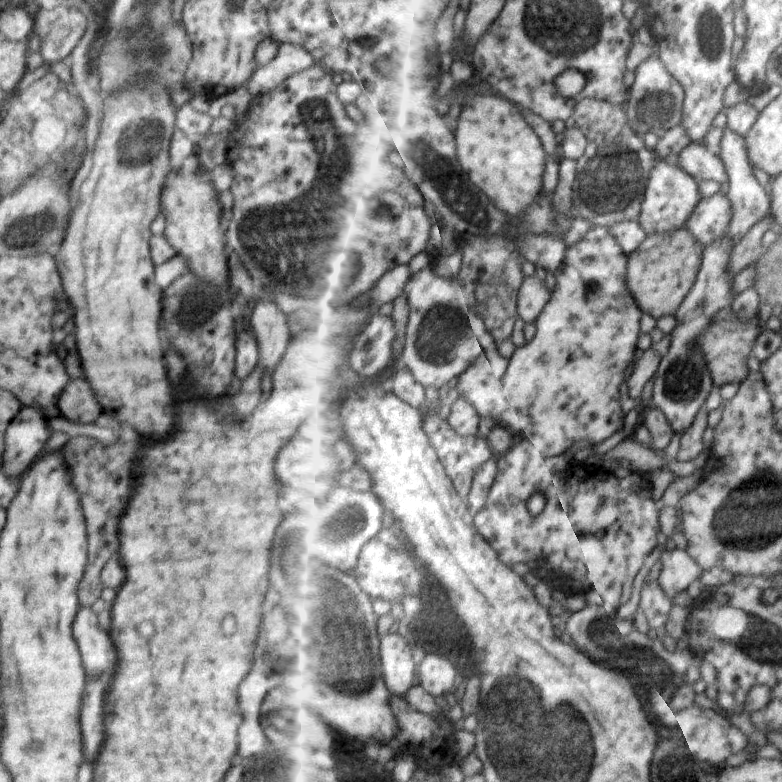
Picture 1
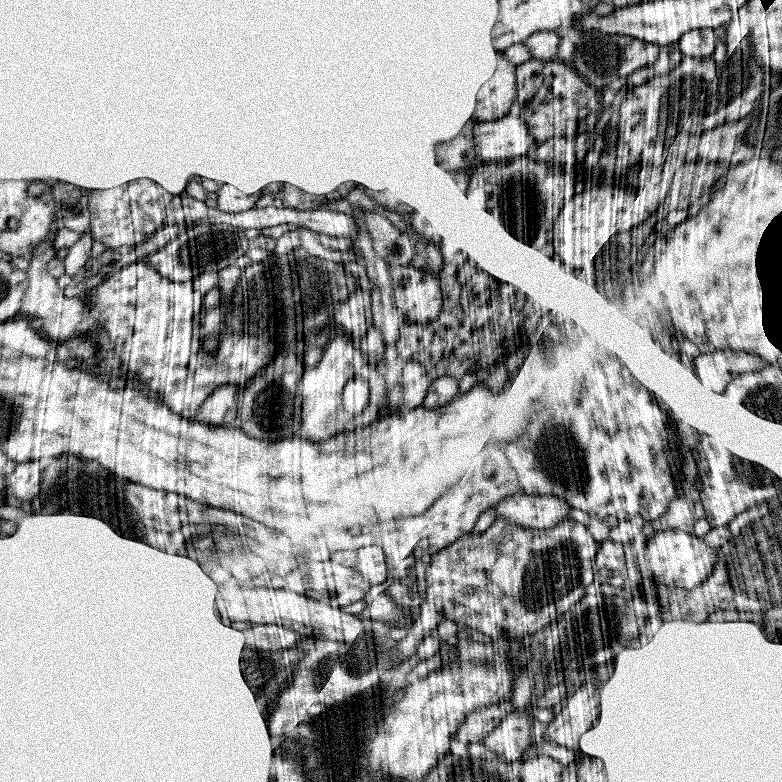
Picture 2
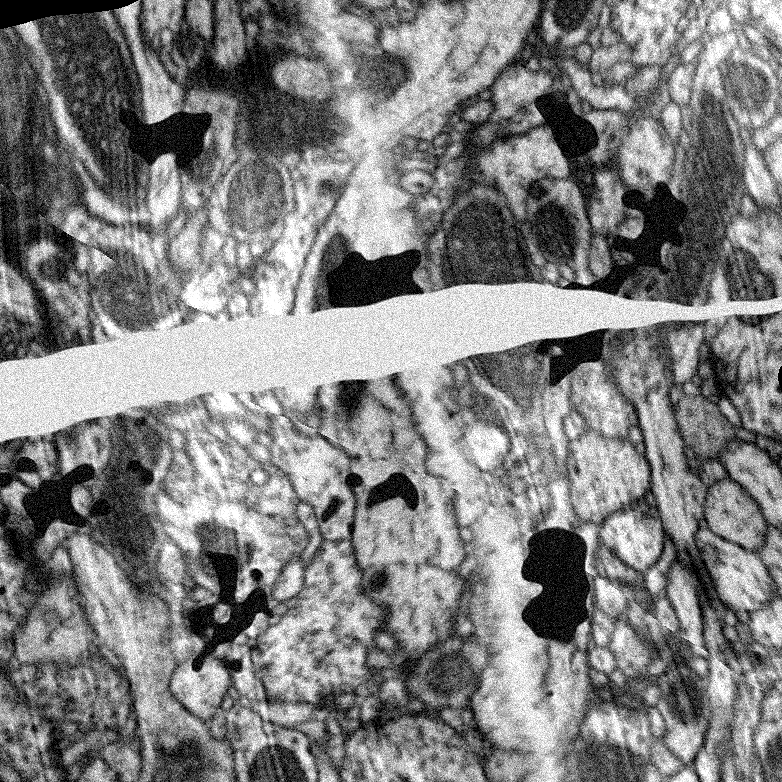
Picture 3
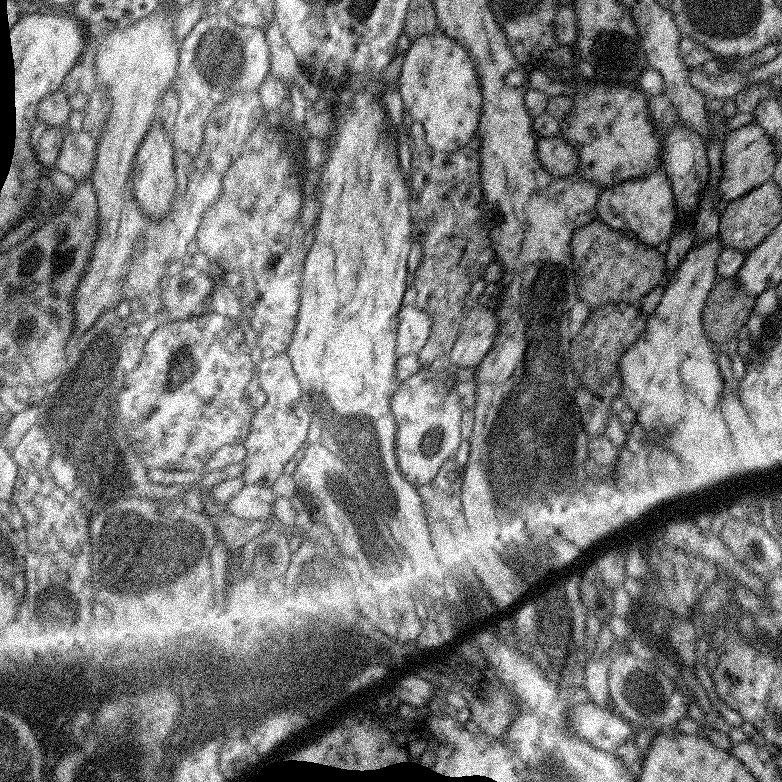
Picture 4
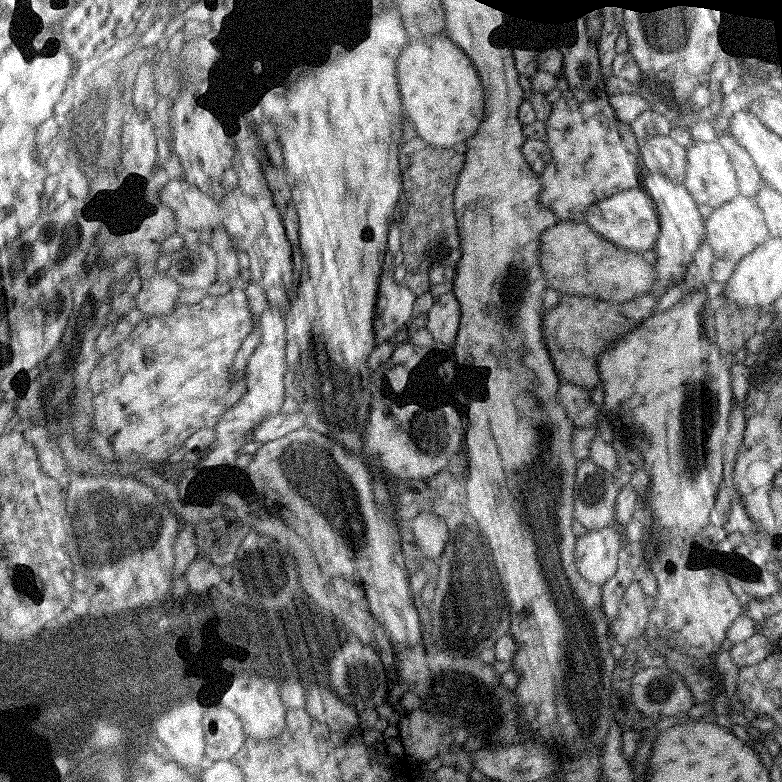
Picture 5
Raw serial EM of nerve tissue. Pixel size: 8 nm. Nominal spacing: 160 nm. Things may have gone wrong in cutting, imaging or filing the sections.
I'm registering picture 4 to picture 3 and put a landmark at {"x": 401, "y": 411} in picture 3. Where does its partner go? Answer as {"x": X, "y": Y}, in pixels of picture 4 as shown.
{"x": 401, "y": 426}

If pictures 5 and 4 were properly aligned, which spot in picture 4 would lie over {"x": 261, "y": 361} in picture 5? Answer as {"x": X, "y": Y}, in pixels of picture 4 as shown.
{"x": 266, "y": 378}

